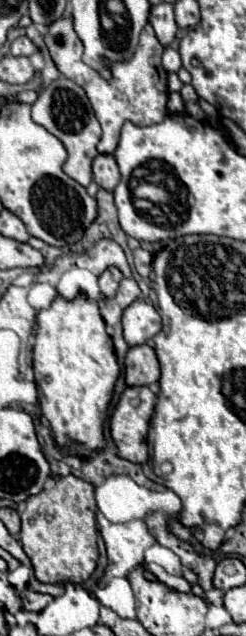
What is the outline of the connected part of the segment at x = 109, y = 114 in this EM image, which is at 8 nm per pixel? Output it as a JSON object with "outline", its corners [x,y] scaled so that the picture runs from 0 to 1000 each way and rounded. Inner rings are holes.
{"outline":[[[248,27],[240,33],[215,33],[191,42],[191,52],[175,61],[183,61],[199,86],[224,99],[224,105],[240,108],[240,115],[264,118],[272,124],[305,127],[321,137],[337,137],[378,165],[386,184],[419,203],[419,212],[394,228],[402,241],[467,237],[467,228],[484,222],[484,206],[508,190],[589,200],[589,197],[630,197],[671,187],[671,165],[679,165],[679,153],[687,153],[679,112],[663,112],[663,105],[654,105],[663,71],[638,61],[614,36],[598,36],[581,42],[557,80],[541,83],[541,90],[524,96],[435,96],[435,105],[451,112],[443,124],[411,121],[386,108],[370,108],[354,99],[337,99],[337,93],[329,93],[337,68],[321,64],[321,58],[289,39],[289,27]]]}

